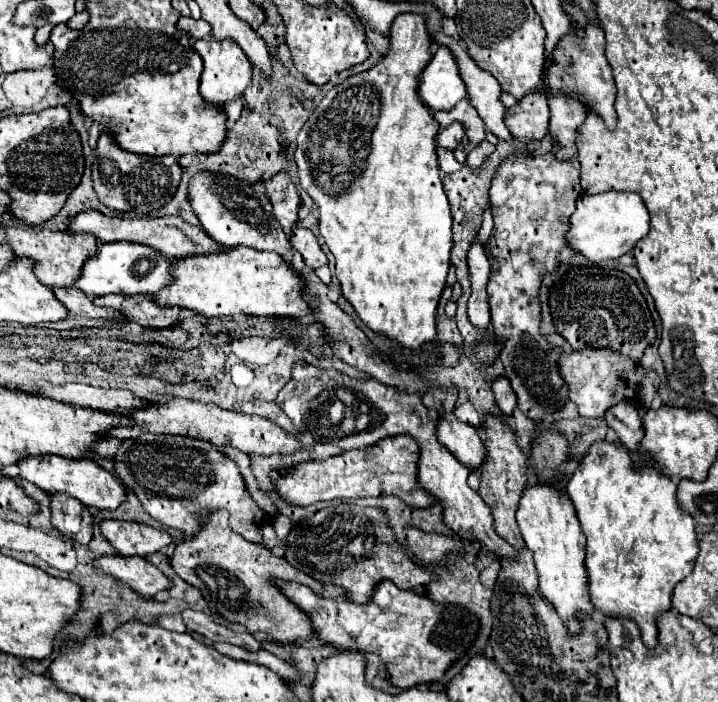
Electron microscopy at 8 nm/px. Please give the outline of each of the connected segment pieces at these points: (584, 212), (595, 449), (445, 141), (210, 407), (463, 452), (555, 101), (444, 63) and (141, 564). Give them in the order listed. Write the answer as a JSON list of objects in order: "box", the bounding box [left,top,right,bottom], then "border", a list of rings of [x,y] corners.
[{"box":[568,191,648,263],"border":[[[610,191],[598,195],[582,195],[576,203],[576,211],[570,217],[568,245],[594,263],[620,259],[634,249],[634,245],[648,233],[648,227],[648,209],[636,193]]]},{"box":[566,441,698,647],"border":[[[610,441],[592,443],[578,469],[572,473],[566,493],[574,503],[582,533],[586,535],[586,569],[590,583],[590,601],[602,615],[634,619],[642,631],[646,647],[658,645],[656,615],[670,609],[672,589],[694,569],[698,541],[694,519],[678,507],[676,481],[664,477],[654,467],[636,463],[628,449]]]},{"box":[438,123,464,151],"border":[[[452,123],[450,127],[446,127],[438,133],[438,145],[448,151],[456,151],[460,147],[462,137],[464,137],[464,127],[460,123]]]},{"box":[110,397,302,455],"border":[[[174,397],[168,403],[160,403],[160,405],[152,405],[146,411],[136,411],[130,415],[136,425],[134,427],[116,427],[110,431],[110,437],[118,437],[118,439],[134,439],[140,433],[154,433],[154,435],[190,435],[194,439],[204,439],[216,447],[228,445],[234,447],[246,455],[292,455],[296,451],[302,449],[302,443],[286,433],[282,427],[278,427],[276,423],[258,417],[258,415],[246,415],[246,413],[236,413],[236,411],[226,411],[220,409],[214,403],[198,403],[198,401],[190,401],[190,399],[180,399]]]},{"box":[436,413,486,469],"border":[[[444,413],[438,419],[436,435],[438,441],[446,445],[466,467],[478,469],[482,465],[486,447],[482,445],[478,431],[472,425],[458,421],[454,413]]]},{"box":[548,91,584,161],"border":[[[548,91],[548,107],[550,107],[550,133],[556,137],[556,155],[566,161],[576,157],[576,127],[584,121],[584,105],[574,95],[550,95]]]},{"box":[420,47,466,111],"border":[[[438,47],[422,73],[420,97],[434,111],[448,111],[466,95],[466,85],[460,77],[454,53],[448,47]]]},{"box":[96,555,172,597],"border":[[[122,555],[100,557],[96,561],[96,567],[128,583],[134,591],[146,597],[154,597],[156,593],[172,587],[172,581],[144,557],[122,557]]]}]

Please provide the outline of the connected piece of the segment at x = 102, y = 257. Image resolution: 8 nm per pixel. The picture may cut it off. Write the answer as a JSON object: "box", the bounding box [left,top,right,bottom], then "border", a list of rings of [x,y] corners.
{"box":[76,243,174,297],"border":[[[100,243],[100,251],[96,257],[88,259],[82,271],[82,277],[76,281],[76,289],[82,289],[88,297],[100,297],[108,293],[120,295],[154,295],[162,287],[168,287],[174,281],[172,261],[154,251],[152,247],[140,243]]]}

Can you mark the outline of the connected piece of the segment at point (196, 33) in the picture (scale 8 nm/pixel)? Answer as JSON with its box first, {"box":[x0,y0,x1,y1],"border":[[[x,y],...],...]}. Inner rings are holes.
{"box":[178,17,210,39],"border":[[[180,17],[180,21],[178,21],[178,29],[180,31],[186,31],[192,39],[202,39],[202,37],[206,37],[208,33],[210,33],[210,25],[204,21],[204,19],[192,19],[192,17]]]}

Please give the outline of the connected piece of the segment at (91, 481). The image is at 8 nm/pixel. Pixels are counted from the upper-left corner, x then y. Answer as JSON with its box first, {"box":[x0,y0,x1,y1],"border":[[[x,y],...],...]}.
{"box":[18,455,126,511],"border":[[[44,455],[44,457],[22,459],[18,463],[18,467],[20,467],[22,479],[38,485],[40,489],[44,489],[48,493],[66,493],[66,495],[82,501],[88,507],[112,509],[114,511],[126,501],[124,485],[120,485],[120,481],[112,473],[108,473],[104,467],[100,467],[92,459],[70,461],[70,459],[60,459],[58,455]]]}

